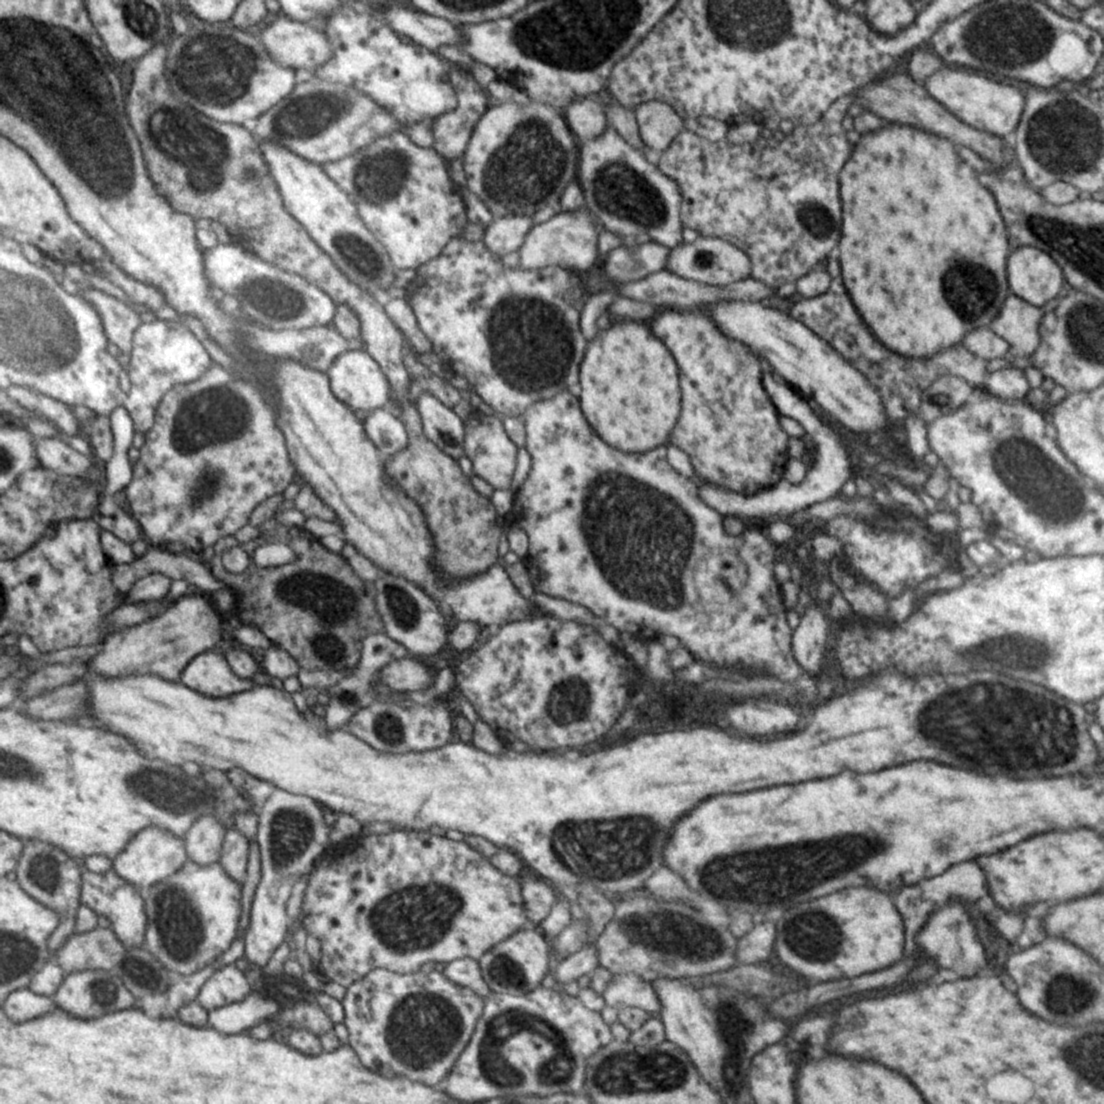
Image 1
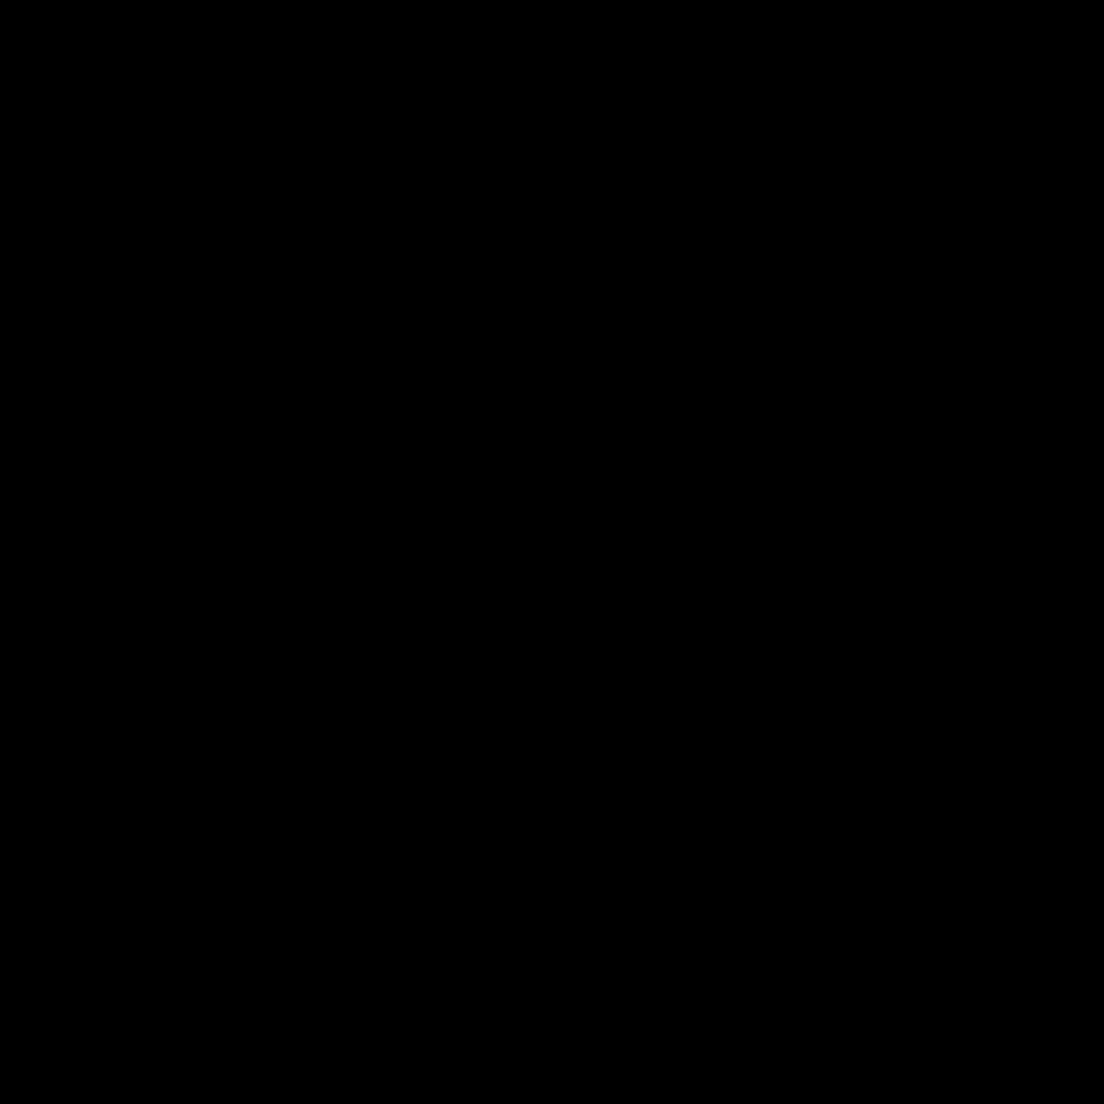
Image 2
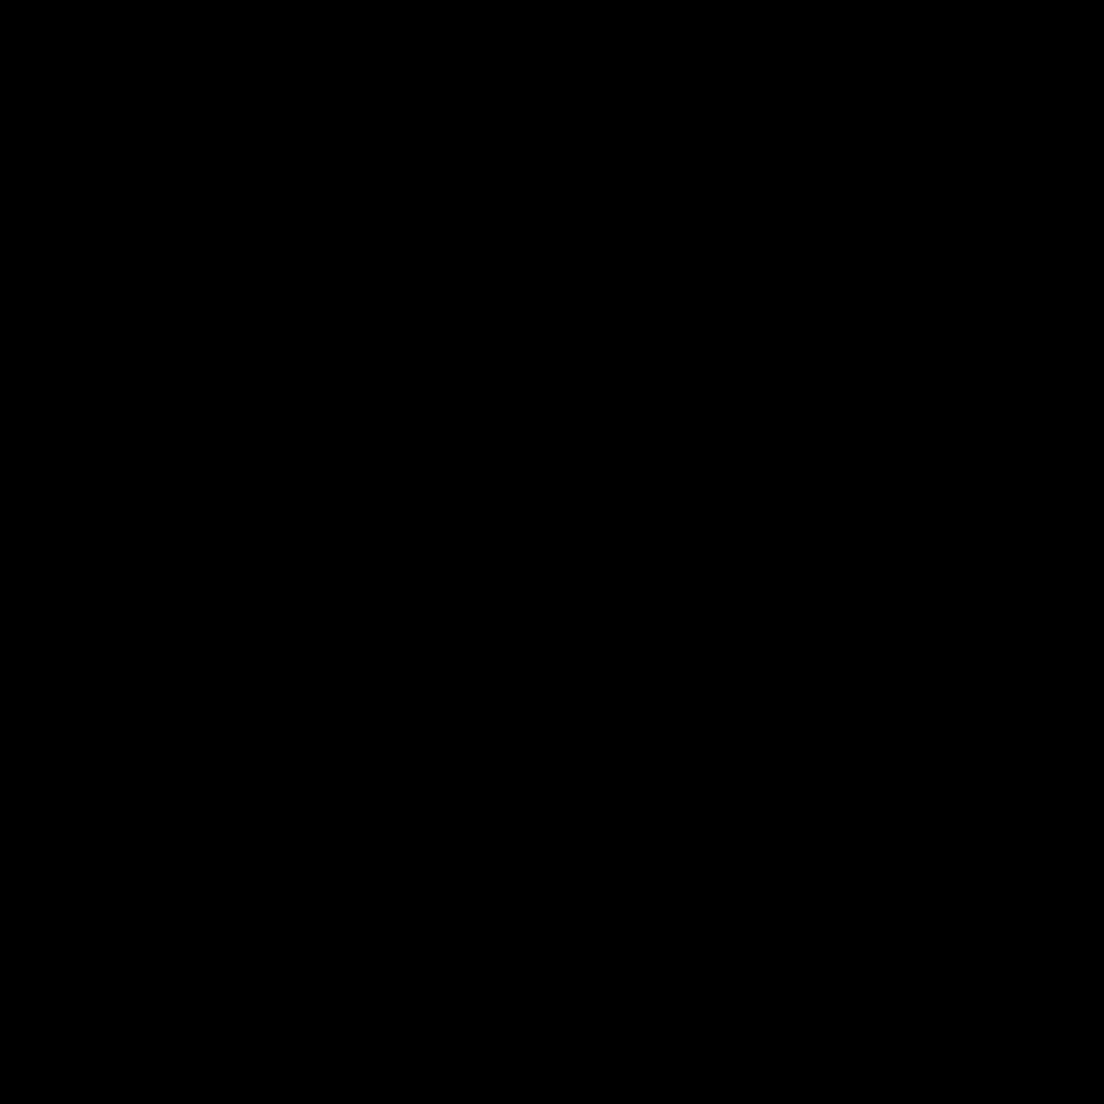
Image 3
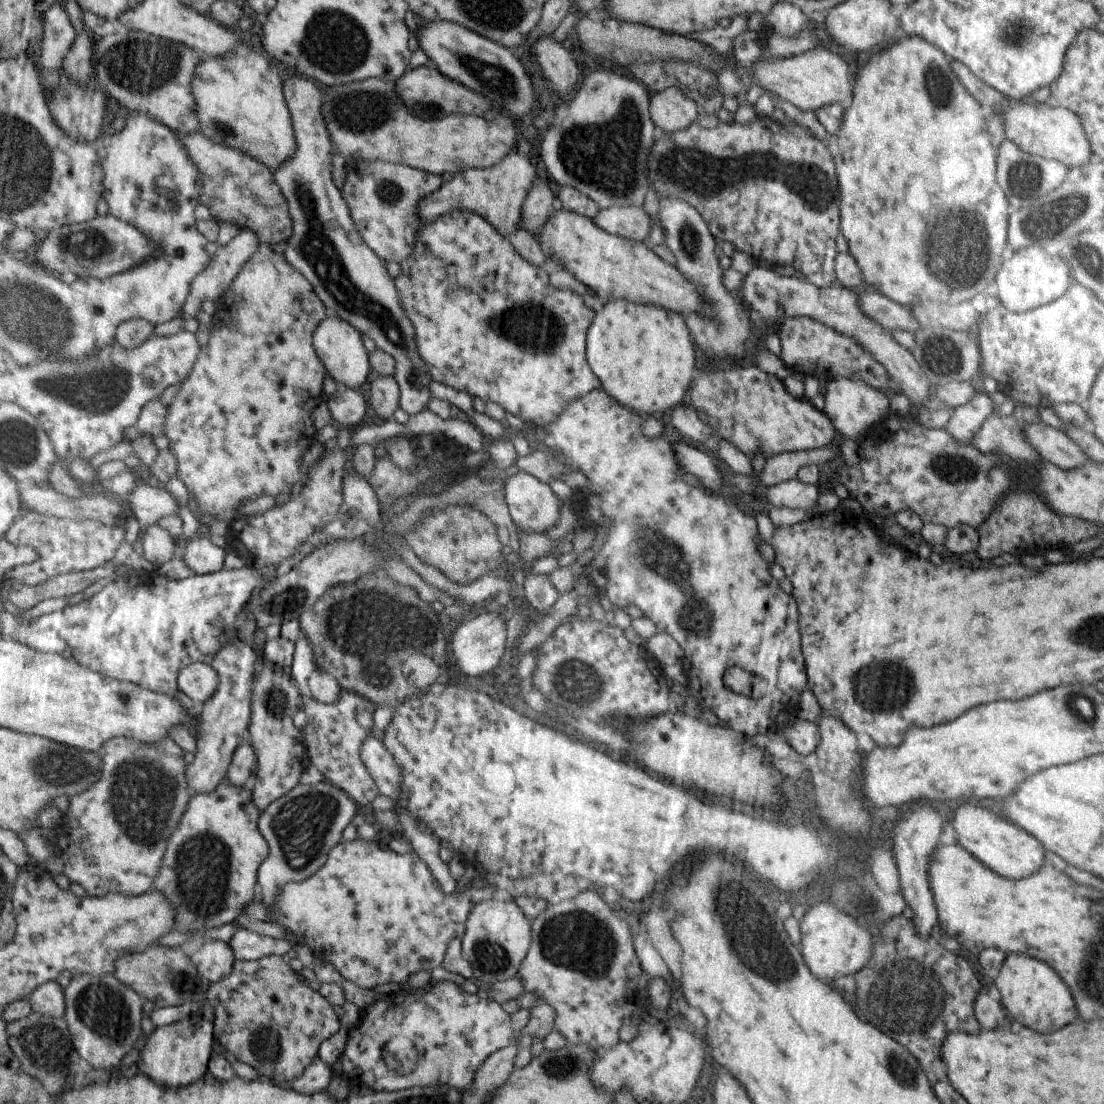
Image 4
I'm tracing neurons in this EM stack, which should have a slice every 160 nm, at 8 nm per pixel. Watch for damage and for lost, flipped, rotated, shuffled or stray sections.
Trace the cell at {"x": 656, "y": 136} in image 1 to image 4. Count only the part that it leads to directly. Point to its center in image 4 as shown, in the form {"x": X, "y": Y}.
{"x": 672, "y": 111}

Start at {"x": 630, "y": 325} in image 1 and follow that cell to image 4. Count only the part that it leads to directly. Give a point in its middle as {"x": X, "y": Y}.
{"x": 644, "y": 354}

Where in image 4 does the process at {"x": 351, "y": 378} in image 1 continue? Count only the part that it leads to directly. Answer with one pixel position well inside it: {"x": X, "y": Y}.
{"x": 340, "y": 347}

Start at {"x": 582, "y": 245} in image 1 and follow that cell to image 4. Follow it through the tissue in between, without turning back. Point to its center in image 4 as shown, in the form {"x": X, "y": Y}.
{"x": 633, "y": 223}

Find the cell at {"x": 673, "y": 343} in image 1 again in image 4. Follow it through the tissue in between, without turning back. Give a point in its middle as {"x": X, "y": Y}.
{"x": 754, "y": 410}

